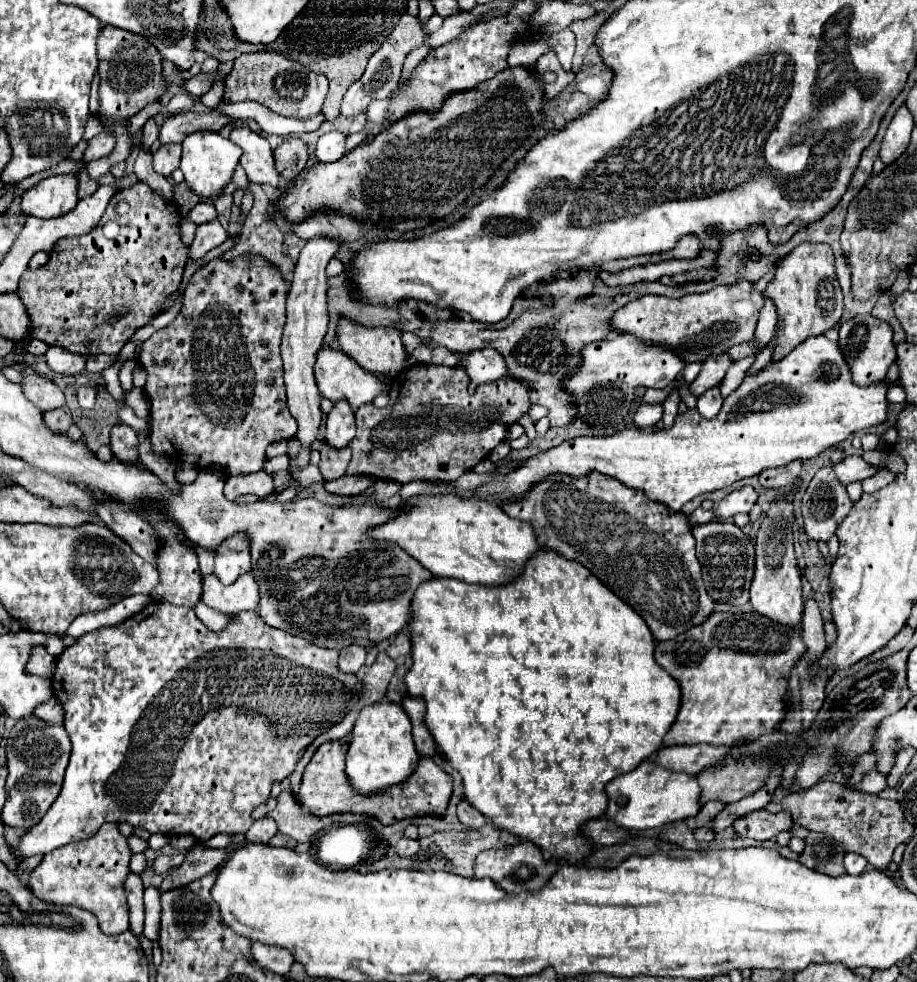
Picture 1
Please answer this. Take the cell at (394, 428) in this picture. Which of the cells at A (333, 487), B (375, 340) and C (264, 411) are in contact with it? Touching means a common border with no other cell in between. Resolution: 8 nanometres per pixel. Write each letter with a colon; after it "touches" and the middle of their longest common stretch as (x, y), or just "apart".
A: touches (362, 474)
B: touches (401, 372)
C: apart

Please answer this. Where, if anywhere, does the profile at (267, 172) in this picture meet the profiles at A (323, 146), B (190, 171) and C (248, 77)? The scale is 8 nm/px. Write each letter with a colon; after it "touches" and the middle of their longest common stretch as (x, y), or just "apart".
A: apart
B: touches (238, 146)
C: apart

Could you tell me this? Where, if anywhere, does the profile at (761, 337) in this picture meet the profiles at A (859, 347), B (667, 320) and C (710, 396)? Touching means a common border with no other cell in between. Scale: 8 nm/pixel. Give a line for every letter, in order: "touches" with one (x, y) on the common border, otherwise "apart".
A: apart
B: touches (758, 318)
C: apart

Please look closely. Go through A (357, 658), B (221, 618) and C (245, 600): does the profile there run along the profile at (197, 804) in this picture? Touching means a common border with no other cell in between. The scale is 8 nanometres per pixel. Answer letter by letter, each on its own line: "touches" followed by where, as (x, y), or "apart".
A: touches (341, 668)
B: touches (207, 626)
C: touches (244, 611)

